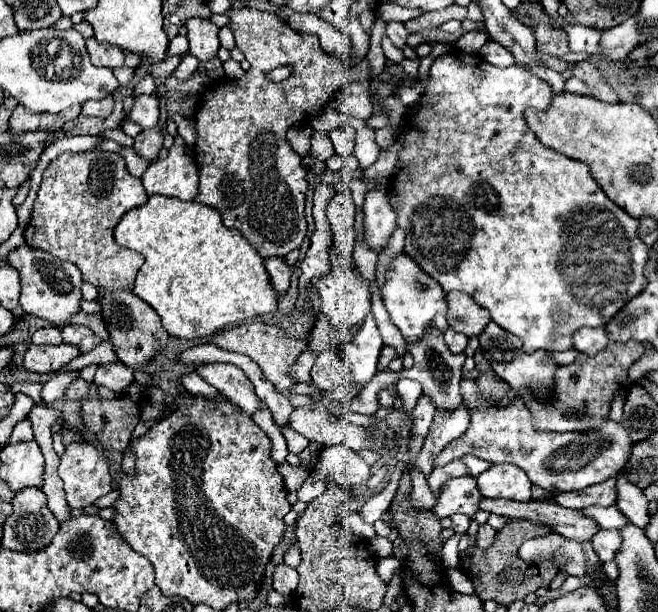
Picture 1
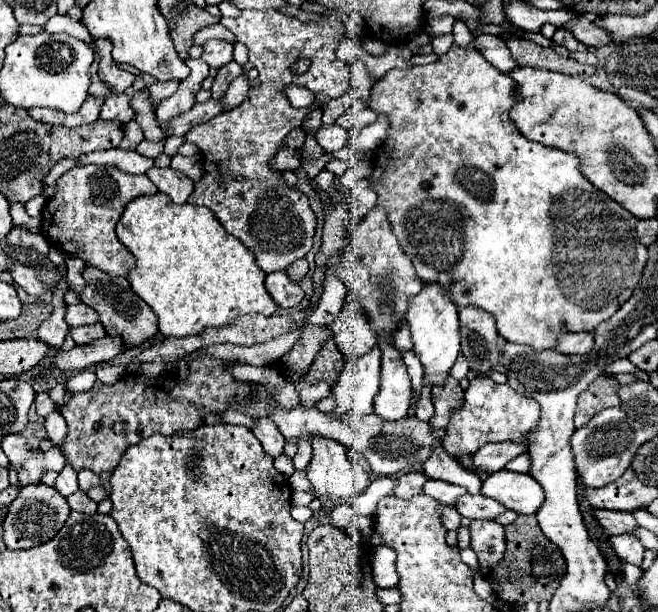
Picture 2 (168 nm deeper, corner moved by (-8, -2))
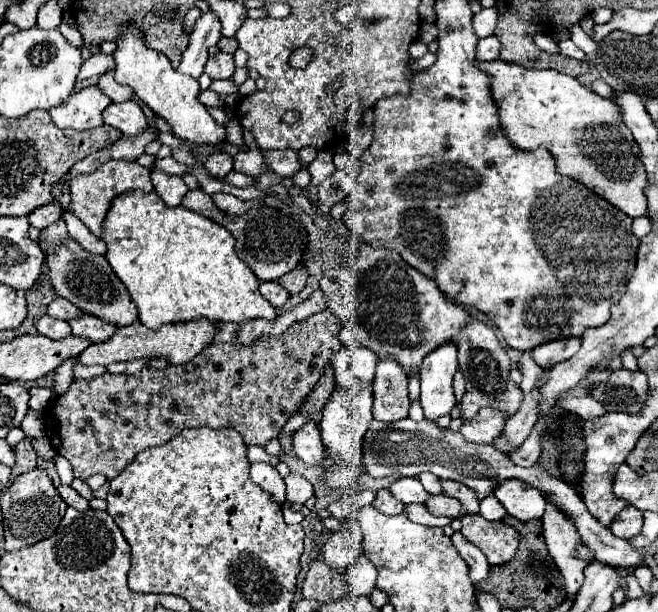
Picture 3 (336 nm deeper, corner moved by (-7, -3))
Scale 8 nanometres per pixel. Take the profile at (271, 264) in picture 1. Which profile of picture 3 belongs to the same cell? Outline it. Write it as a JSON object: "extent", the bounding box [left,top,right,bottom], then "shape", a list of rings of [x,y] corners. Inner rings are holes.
{"extent":[260,282,290,308],"shape":[[[260,282],[260,292],[274,308],[284,306],[290,298],[288,290],[284,290],[284,286],[280,286],[278,282]]]}

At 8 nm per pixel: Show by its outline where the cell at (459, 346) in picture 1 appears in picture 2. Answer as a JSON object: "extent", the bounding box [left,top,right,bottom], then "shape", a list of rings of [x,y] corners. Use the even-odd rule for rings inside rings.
{"extent":[451,355,469,381],"shape":[[[459,355],[457,361],[455,361],[455,365],[453,365],[453,369],[451,369],[451,375],[457,381],[461,381],[463,377],[467,377],[467,371],[469,371],[469,363],[467,363],[467,359],[463,355]]]}

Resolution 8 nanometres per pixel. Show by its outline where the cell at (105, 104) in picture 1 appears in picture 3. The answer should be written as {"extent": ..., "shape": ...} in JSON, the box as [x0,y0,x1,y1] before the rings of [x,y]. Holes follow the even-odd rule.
{"extent":[102,100,146,134],"shape":[[[126,100],[120,104],[110,104],[102,112],[104,124],[118,128],[122,134],[140,134],[146,128],[146,118],[140,106],[134,100]]]}

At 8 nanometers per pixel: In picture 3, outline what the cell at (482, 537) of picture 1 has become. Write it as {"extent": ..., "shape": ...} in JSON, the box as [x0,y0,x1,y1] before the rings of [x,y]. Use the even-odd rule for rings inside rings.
{"extent":[462,514,520,566],"shape":[[[480,514],[462,518],[462,534],[468,542],[478,546],[488,558],[490,566],[506,564],[514,558],[520,536],[504,522],[490,522]]]}

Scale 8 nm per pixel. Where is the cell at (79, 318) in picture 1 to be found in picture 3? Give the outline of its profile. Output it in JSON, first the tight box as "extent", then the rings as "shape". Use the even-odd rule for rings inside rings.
{"extent":[48,298,82,320],"shape":[[[56,298],[54,302],[50,302],[48,306],[48,316],[52,318],[60,318],[60,320],[72,320],[72,318],[78,318],[82,312],[72,304],[68,302],[66,298]]]}

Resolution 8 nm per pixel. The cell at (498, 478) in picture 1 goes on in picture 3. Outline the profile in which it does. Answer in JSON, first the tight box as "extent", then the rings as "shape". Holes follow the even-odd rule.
{"extent":[494,480,546,520],"shape":[[[504,480],[496,486],[494,496],[500,500],[500,504],[506,508],[506,512],[518,520],[532,520],[542,518],[546,500],[534,486],[528,486],[522,480]]]}

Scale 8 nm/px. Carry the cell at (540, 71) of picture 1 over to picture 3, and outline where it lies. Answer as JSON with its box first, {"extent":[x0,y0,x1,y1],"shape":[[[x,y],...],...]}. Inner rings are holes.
{"extent":[478,36,500,62],"shape":[[[488,36],[488,38],[482,38],[478,42],[478,60],[482,62],[492,62],[500,56],[500,42],[496,36]]]}

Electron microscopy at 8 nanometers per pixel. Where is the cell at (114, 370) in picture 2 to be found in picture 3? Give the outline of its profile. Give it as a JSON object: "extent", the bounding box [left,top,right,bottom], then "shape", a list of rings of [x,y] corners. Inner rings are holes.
{"extent":[74,366,106,378],"shape":[[[74,366],[74,376],[76,378],[94,378],[94,376],[102,376],[106,372],[106,366]]]}

